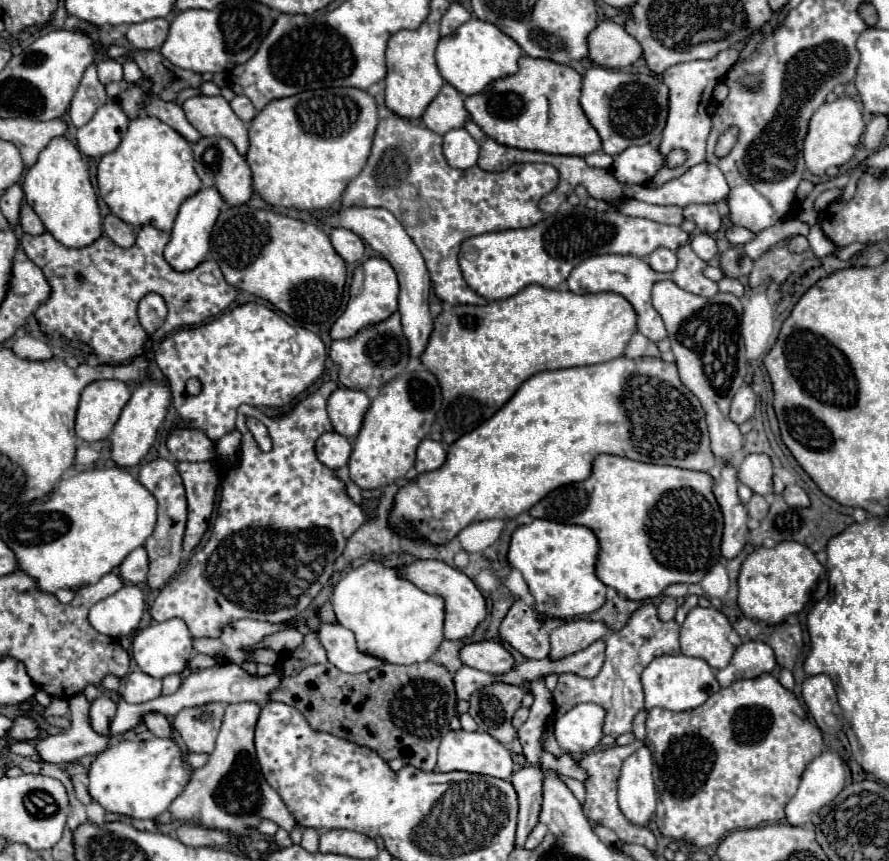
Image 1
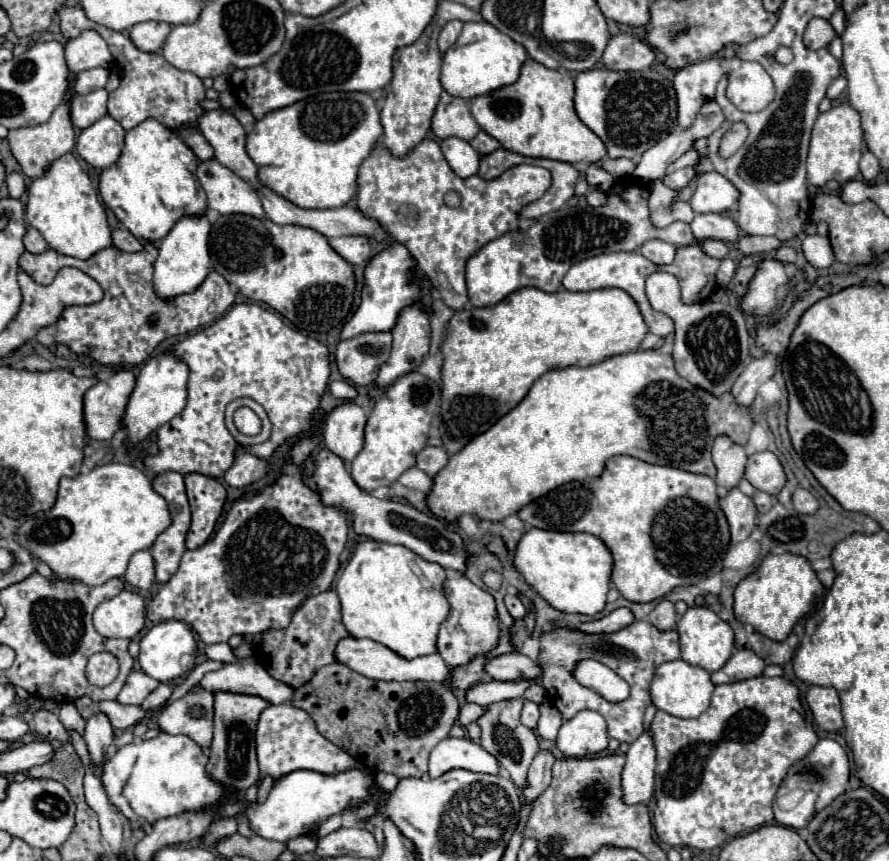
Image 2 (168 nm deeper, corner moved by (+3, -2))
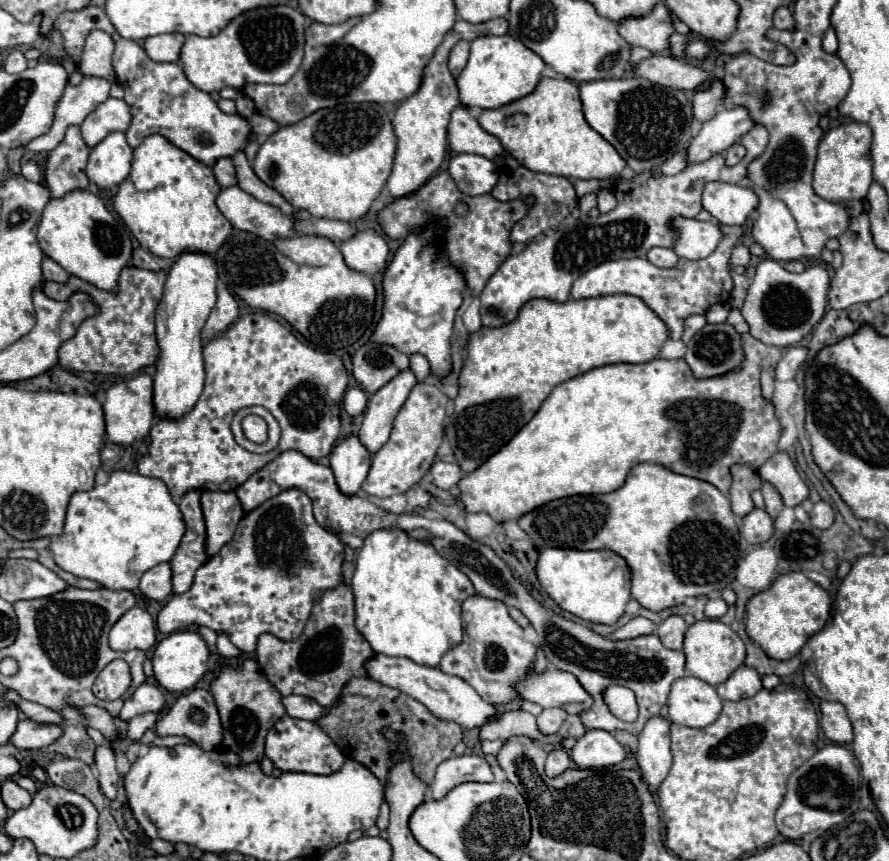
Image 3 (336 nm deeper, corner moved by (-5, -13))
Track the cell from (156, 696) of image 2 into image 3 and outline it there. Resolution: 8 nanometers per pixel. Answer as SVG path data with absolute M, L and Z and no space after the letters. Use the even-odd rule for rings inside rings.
M152 712L140 714L140 716L132 718L132 720L128 722L128 728L126 728L128 740L136 740L136 742L138 742L138 740L142 738L142 734L144 734L148 728L152 728L152 726L156 724L156 720L158 720L158 716L152 714Z

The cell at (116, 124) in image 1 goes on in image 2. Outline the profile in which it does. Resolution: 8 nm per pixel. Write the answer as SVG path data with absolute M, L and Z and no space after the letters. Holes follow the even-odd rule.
M104 115L94 125L80 131L76 139L78 155L92 167L112 165L124 147L124 129L110 115Z

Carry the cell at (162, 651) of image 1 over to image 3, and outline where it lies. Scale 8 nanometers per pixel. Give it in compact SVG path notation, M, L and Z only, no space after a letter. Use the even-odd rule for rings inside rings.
M174 632L168 638L164 638L152 656L152 664L154 664L154 676L160 682L162 688L170 690L170 692L184 692L184 690L192 690L198 680L206 674L208 668L208 660L210 660L210 650L208 644L204 642L204 638L196 632Z

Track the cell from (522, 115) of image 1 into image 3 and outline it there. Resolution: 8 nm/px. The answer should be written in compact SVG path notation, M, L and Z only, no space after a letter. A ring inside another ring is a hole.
M542 78L532 94L502 108L482 110L478 122L488 134L502 142L512 158L534 172L564 176L568 180L604 180L620 176L626 168L616 148L586 122L578 86L570 80Z

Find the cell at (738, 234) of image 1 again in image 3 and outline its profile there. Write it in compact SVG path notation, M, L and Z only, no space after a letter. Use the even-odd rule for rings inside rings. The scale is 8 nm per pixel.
M676 216L670 220L670 226L676 232L674 252L688 260L700 260L712 254L722 238L722 232L714 222L700 222L694 218Z

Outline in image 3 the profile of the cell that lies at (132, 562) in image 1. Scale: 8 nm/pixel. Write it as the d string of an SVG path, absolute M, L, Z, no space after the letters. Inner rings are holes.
M158 564L150 568L140 580L140 592L150 600L164 600L172 594L172 570L170 564Z

